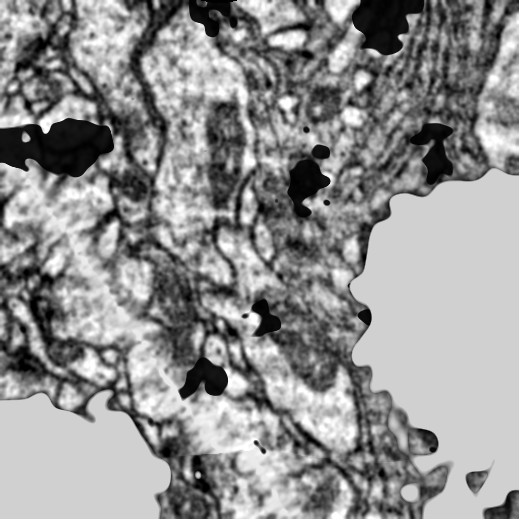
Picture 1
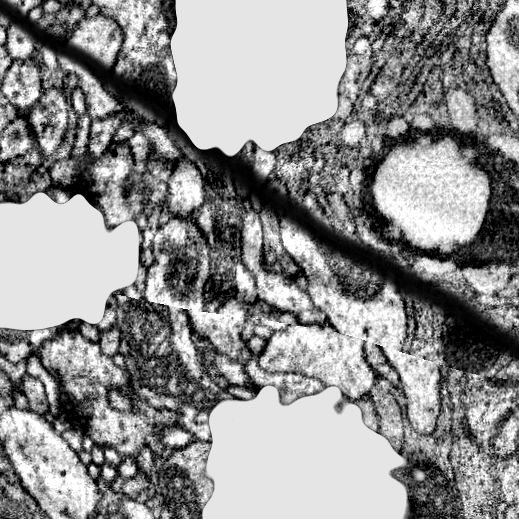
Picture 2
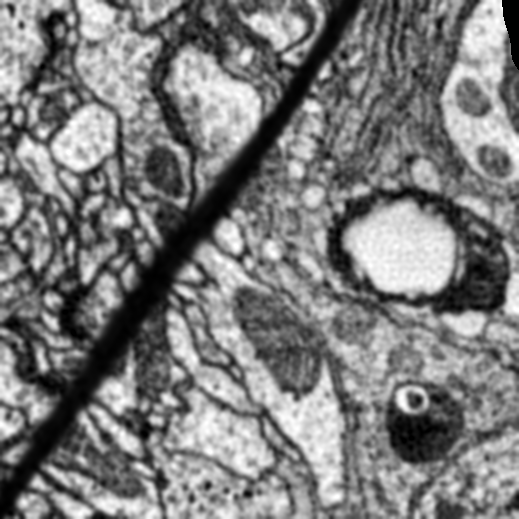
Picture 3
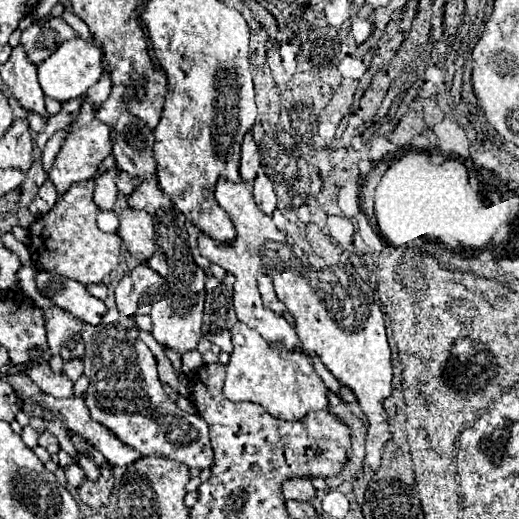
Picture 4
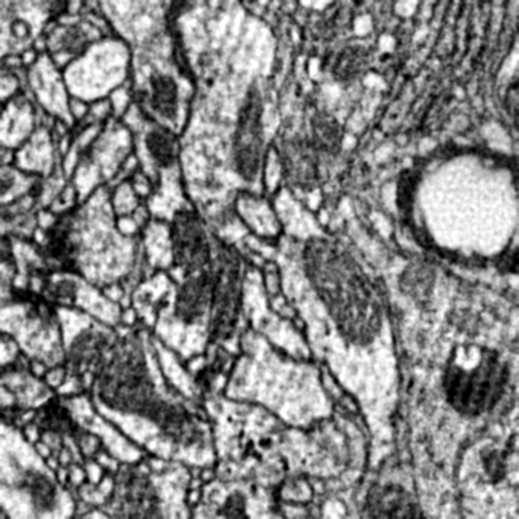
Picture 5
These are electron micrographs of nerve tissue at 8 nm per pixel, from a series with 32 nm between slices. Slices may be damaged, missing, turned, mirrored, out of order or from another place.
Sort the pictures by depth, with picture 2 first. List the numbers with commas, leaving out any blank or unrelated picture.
2, 3, 5, 4, 1

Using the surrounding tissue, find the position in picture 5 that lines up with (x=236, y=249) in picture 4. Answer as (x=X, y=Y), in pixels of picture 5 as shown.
(x=278, y=242)

